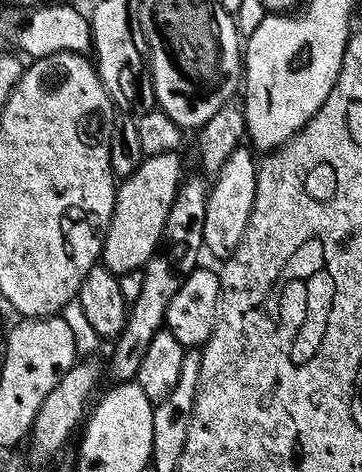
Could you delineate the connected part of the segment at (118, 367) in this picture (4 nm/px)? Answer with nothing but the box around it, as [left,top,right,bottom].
[106,177,209,383]

